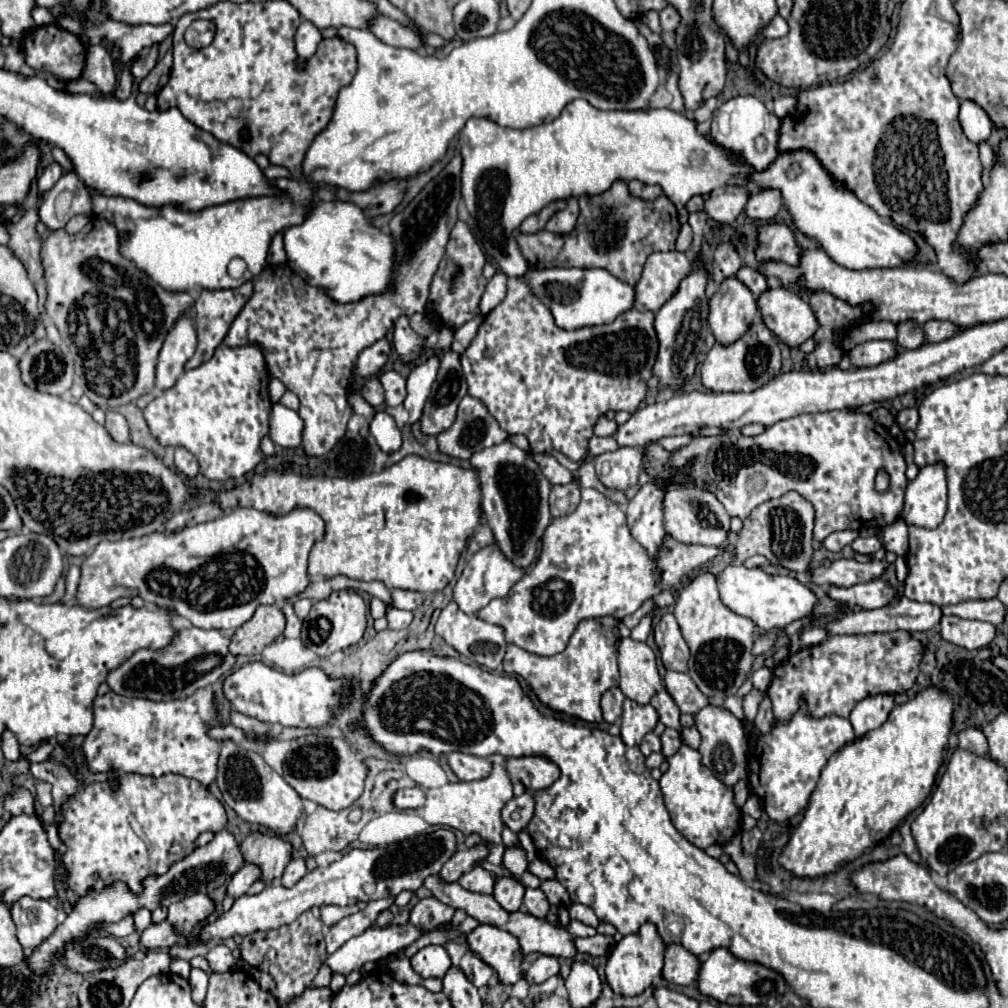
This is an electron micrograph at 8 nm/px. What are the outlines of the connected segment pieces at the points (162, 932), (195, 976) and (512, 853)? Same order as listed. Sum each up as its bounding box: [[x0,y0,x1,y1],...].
[[142,920,186,948],[190,968,208,1004],[502,848,528,878]]

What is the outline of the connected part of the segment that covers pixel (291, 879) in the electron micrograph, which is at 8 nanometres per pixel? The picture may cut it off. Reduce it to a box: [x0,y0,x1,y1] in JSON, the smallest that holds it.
[280,858,306,888]

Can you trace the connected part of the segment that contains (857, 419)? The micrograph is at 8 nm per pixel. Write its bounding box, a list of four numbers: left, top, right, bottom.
[626,408,908,554]

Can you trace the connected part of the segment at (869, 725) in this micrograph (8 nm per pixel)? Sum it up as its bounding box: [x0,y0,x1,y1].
[850,694,894,736]

